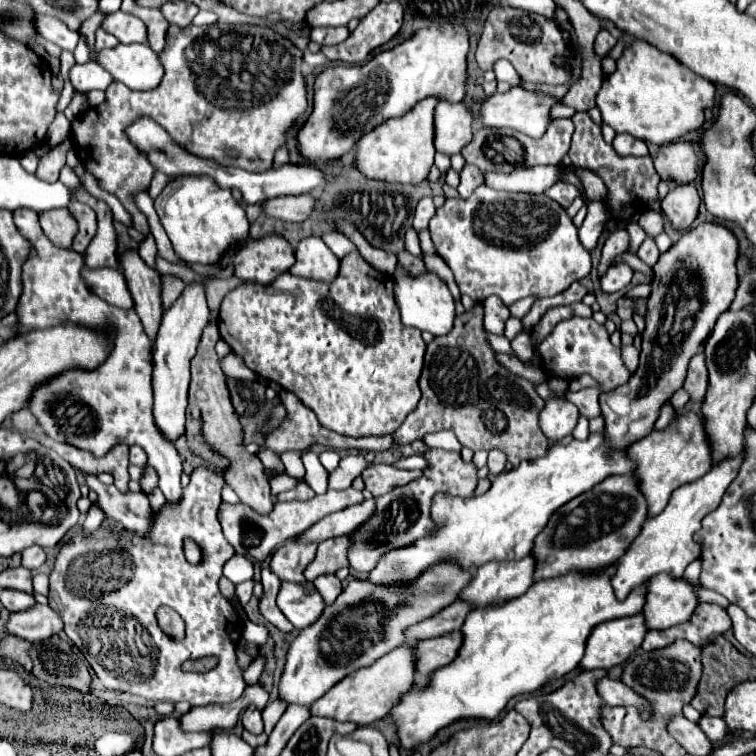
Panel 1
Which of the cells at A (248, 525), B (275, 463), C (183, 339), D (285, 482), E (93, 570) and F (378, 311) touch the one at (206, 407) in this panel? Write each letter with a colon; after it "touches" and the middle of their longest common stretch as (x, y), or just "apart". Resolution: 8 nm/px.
A: touches (256, 510)
B: touches (260, 460)
C: touches (189, 365)
D: touches (270, 489)
E: touches (223, 476)
F: touches (218, 330)

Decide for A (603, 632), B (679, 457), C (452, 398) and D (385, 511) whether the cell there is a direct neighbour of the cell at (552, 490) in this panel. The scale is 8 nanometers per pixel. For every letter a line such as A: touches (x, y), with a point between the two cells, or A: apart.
A: apart
B: touches (631, 461)
C: touches (535, 458)
D: touches (431, 521)

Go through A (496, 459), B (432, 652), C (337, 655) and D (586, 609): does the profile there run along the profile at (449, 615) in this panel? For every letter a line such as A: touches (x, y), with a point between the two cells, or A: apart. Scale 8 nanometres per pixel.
A: apart
B: touches (435, 636)
C: touches (426, 618)
D: touches (465, 618)

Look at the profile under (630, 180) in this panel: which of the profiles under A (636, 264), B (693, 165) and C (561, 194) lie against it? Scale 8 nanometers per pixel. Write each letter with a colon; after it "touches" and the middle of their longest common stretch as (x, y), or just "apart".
A: apart
B: touches (654, 166)
C: apart

